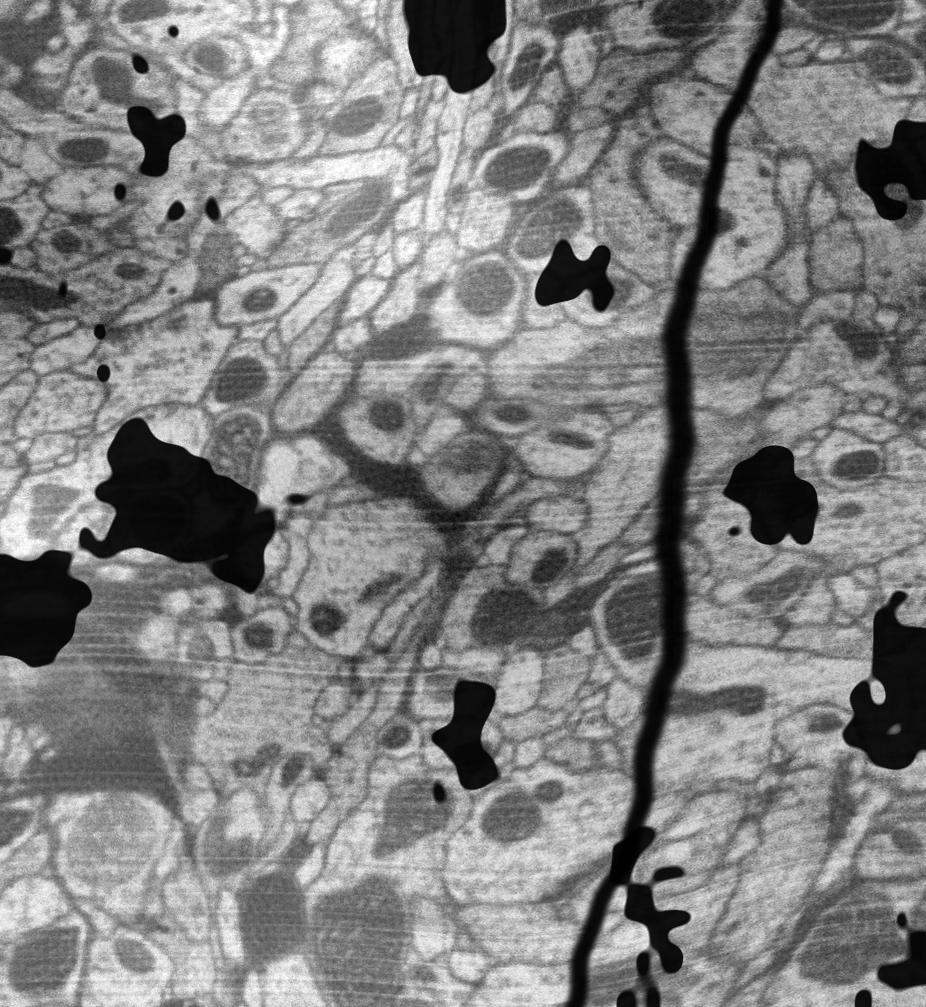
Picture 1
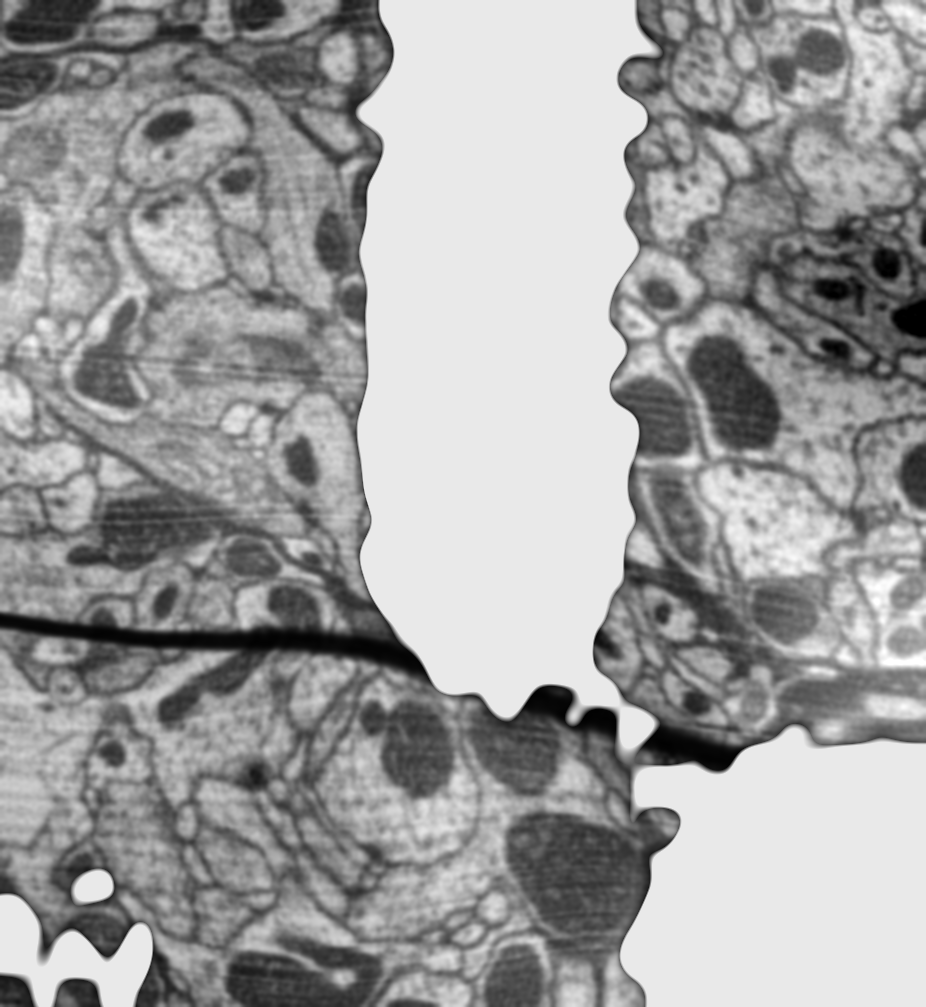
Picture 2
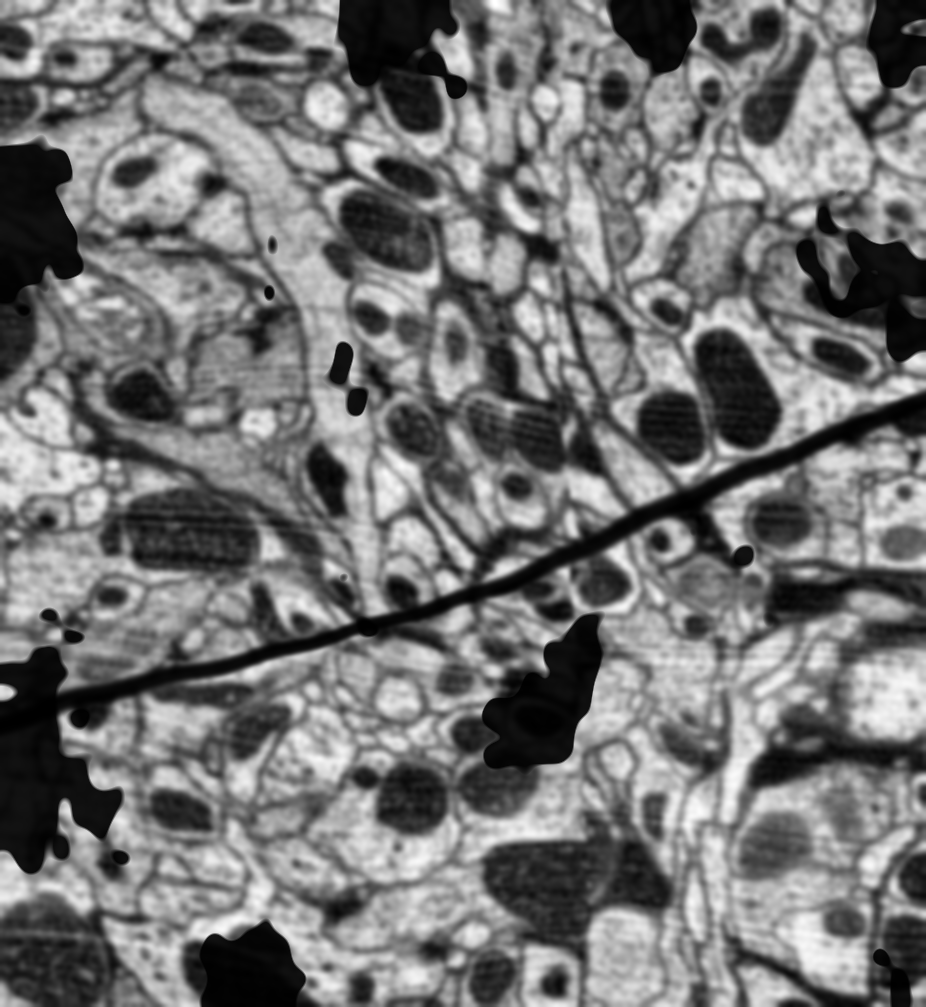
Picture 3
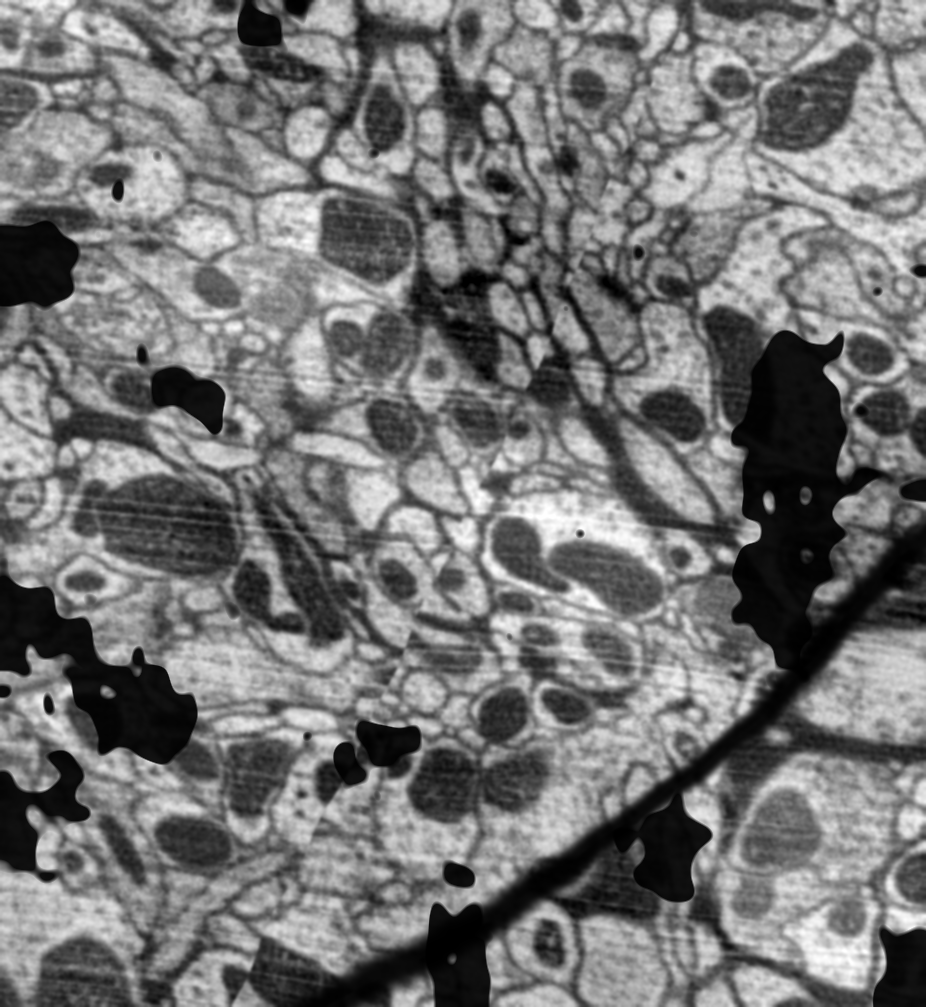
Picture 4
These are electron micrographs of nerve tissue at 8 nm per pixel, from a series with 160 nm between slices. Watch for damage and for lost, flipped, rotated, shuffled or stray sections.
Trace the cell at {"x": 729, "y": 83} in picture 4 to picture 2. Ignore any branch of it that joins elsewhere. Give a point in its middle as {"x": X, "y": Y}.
{"x": 743, "y": 52}

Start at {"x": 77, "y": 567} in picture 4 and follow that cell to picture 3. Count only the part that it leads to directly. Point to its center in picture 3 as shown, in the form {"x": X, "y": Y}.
{"x": 115, "y": 598}

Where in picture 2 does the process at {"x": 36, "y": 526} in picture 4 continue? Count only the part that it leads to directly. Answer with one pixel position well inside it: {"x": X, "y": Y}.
{"x": 70, "y": 508}

